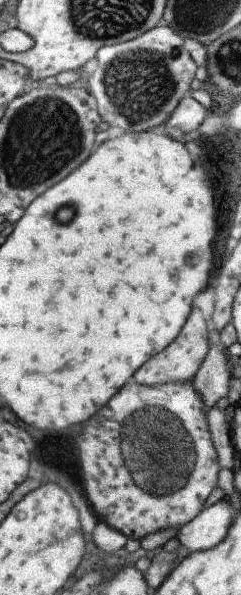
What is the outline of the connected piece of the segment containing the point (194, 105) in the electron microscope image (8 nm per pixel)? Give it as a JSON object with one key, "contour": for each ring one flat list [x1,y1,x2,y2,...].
{"contour":[[186,95,180,105,174,110,171,118,167,121,166,130,168,134,174,127,180,127,184,133,200,129,204,120,208,117,209,109,204,108,200,101,196,100,195,95]]}

